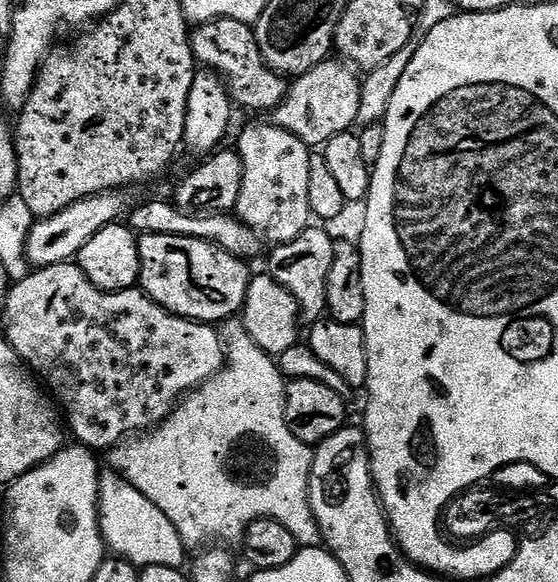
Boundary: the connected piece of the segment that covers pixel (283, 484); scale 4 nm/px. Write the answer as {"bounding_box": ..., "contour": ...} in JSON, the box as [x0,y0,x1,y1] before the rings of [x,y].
{"bounding_box":[109,318,322,548],"contour":[[[231,318],[221,328],[220,334],[226,349],[226,363],[221,371],[185,396],[157,427],[110,448],[109,466],[124,477],[132,489],[140,489],[140,493],[144,493],[144,497],[148,497],[148,501],[152,501],[152,505],[156,505],[156,509],[176,525],[176,533],[180,533],[187,548],[201,548],[207,541],[234,545],[230,543],[237,539],[238,542],[245,540],[246,530],[258,519],[280,521],[284,529],[296,537],[299,548],[321,547],[322,530],[310,504],[314,452],[311,444],[300,441],[300,437],[288,429],[288,380],[278,368],[275,356],[264,353],[264,349],[248,337],[241,318]]]}

